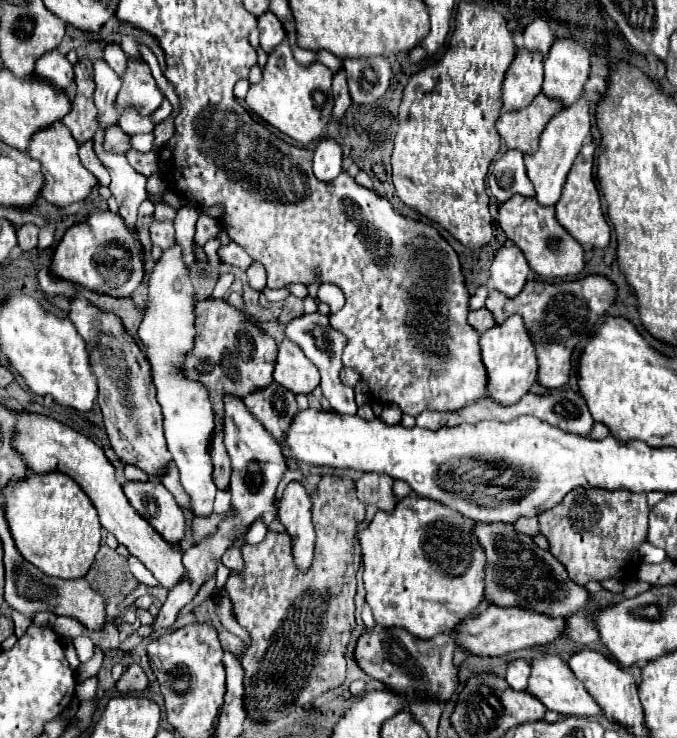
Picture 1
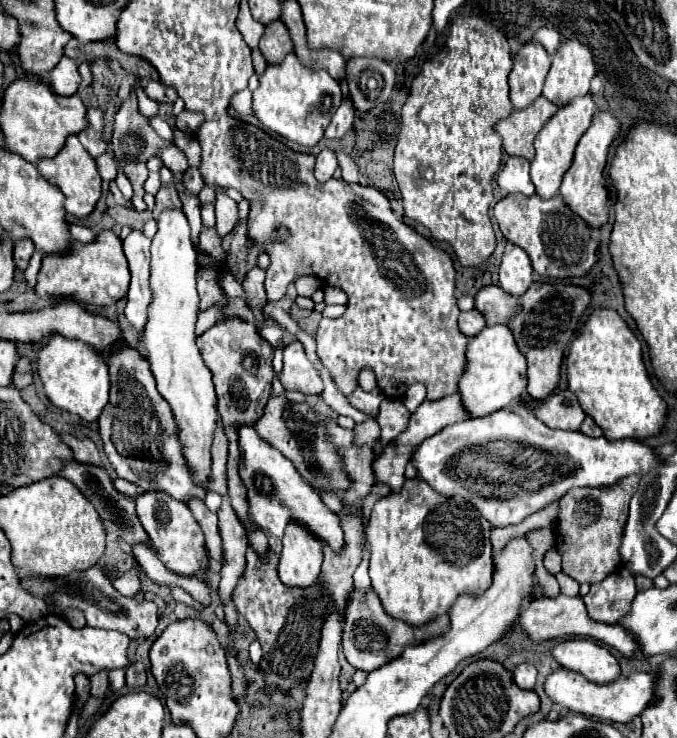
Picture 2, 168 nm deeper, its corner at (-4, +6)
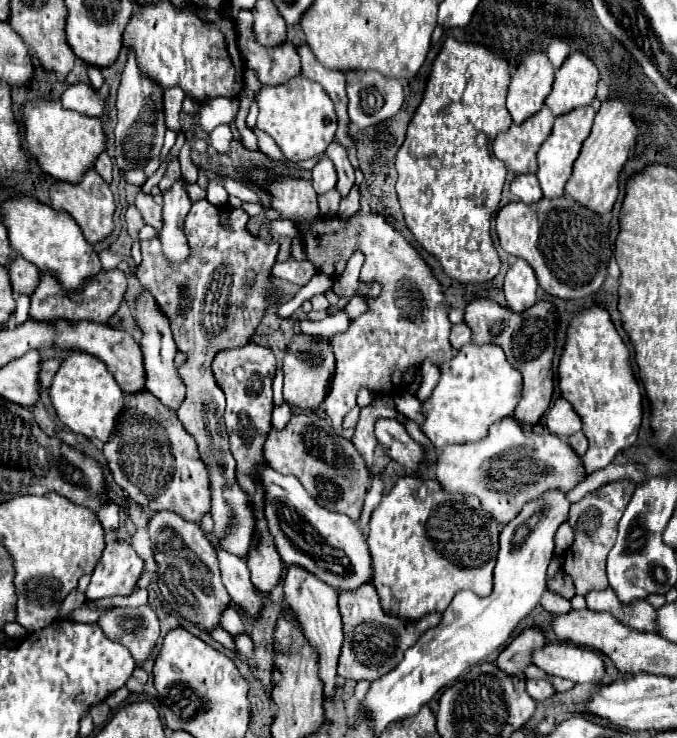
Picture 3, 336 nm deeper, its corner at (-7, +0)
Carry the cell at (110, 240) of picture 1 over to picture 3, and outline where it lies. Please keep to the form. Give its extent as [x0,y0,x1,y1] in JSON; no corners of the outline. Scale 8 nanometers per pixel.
[29,270,127,324]

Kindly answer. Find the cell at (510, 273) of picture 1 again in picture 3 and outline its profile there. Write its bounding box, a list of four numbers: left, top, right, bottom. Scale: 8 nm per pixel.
[505,260,537,312]

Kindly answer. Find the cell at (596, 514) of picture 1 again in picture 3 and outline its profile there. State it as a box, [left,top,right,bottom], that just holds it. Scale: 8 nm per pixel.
[563,480,637,594]

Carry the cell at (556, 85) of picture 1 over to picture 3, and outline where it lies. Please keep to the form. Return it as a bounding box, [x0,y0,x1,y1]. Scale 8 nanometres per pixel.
[545,52,597,116]

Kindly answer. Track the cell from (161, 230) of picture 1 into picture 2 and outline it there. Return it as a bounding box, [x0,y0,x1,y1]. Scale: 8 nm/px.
[154,186,182,218]

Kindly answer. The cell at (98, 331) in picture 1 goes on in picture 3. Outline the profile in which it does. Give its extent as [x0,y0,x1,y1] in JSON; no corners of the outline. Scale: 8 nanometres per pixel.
[103,390,211,524]

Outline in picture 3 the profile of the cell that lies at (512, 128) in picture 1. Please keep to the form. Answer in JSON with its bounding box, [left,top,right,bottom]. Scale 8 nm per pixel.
[491,106,555,174]

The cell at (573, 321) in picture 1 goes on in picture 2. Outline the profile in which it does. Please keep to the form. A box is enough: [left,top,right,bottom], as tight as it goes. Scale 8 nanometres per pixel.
[476,282,592,400]

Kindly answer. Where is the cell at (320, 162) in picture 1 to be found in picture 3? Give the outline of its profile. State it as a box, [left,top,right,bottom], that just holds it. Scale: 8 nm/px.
[311,156,337,194]

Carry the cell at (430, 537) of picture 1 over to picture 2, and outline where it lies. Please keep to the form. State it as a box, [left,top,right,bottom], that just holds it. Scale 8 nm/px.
[366,478,492,626]

